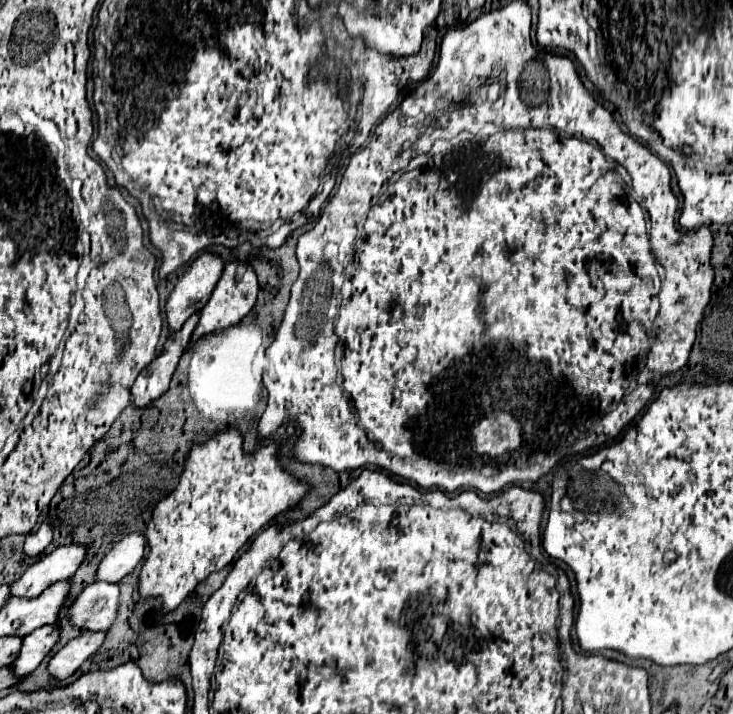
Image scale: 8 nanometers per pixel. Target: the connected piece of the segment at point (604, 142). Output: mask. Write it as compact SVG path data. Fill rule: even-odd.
M513 1L513 3L509 3L509 5L505 5L505 7L501 7L501 9L495 9L495 11L491 11L491 13L485 13L485 15L481 15L481 17L479 17L479 19L477 19L477 21L473 21L473 23L469 23L469 25L467 25L467 27L461 27L461 29L449 29L449 31L447 31L447 35L445 35L445 37L443 37L443 41L441 41L441 53L439 53L439 63L437 63L437 69L435 69L435 71L433 71L433 73L431 73L431 75L429 75L429 77L427 77L427 79L425 79L425 81L421 81L421 83L419 83L419 85L417 85L417 87L415 87L415 89L413 89L413 91L411 91L411 93L409 93L409 95L407 95L407 97L405 97L405 99L403 99L403 103L401 103L401 105L399 105L399 107L397 107L397 109L395 109L395 111L393 111L393 113L389 113L389 115L387 115L387 117L385 117L385 119L383 119L383 121L381 121L381 123L379 123L379 125L377 125L377 129L375 129L375 131L373 131L373 137L371 137L371 141L369 141L369 145L365 145L365 147L363 147L363 149L361 149L361 151L357 151L357 153L355 153L355 155L353 155L353 157L351 157L351 161L349 161L349 165L347 165L347 169L345 169L345 173L343 173L343 179L341 179L341 185L339 185L339 189L337 189L337 193L335 193L335 195L333 195L333 197L329 197L329 201L327 201L327 205L325 205L325 207L323 207L323 211L321 211L321 217L319 217L319 221L317 221L317 223L315 223L315 227L313 227L313 229L311 229L311 231L307 231L307 233L303 233L303 235L301 235L301 237L299 237L299 241L297 241L297 261L299 261L299 265L301 265L301 273L299 273L299 279L297 279L297 281L295 281L295 283L293 283L293 289L291 289L291 301L289 301L289 305L287 305L287 309L285 309L285 317L283 317L283 323L281 323L281 327L279 327L279 331L277 331L277 335L275 335L275 341L273 341L273 343L271 343L271 345L269 345L269 347L267 347L267 359L269 359L269 365L267 365L267 369L265 369L265 373L263 373L263 385L265 385L265 387L267 387L267 391L269 391L269 403L267 403L267 409L265 409L265 413L263 413L263 417L261 417L261 419L259 419L259 427L257 427L257 431L259 431L259 433L257 433L257 441L265 441L265 439L267 439L267 437L271 437L271 435L273 435L273 433L275 433L275 431L277 431L277 429L279 429L279 427L283 427L283 425L287 425L287 423L291 423L291 421L293 421L293 423L299 423L299 437L297 437L297 441L295 441L295 445L293 445L293 449L291 449L291 453L293 453L293 457L295 457L295 459L297 459L297 461L301 461L301 463L317 463L317 465L323 465L323 467L331 467L331 469L333 469L333 471L337 471L337 473L339 473L339 471L353 471L353 469L359 469L359 467L363 467L363 465L379 465L379 467L381 467L381 469L383 469L383 470L385 470L385 471L386 471L386 472L388 472L388 473L389 473L389 474L391 474L391 475L394 475L394 476L397 476L397 480L394 480L394 479L393 479L393 481L397 481L397 483L405 483L405 484L408 484L408 485L411 485L411 487L415 487L415 488L417 488L417 489L419 489L419 491L441 491L441 493L443 493L443 495L441 495L441 499L437 499L437 501L439 501L439 503L447 503L447 509L449 509L449 507L453 507L453 509L461 509L461 511L465 511L465 513L469 513L469 515L473 515L473 517L481 517L481 519L485 519L485 521L501 521L501 523L507 523L507 525L509 525L509 527L511 527L511 529L513 529L513 531L517 531L517 533L519 533L519 529L517 529L517 525L515 525L515 521L513 521L513 519L511 519L511 517L497 517L497 515L493 515L493 513L489 513L489 511L487 511L487 509L489 509L489 503L491 503L491 499L493 499L493 497L495 497L495 495L499 495L499 493L501 493L501 489L503 489L503 490L502 490L502 491L505 491L505 487L509 487L509 485L513 485L513 483L525 483L525 481L529 481L529 483L535 483L535 481L539 481L539 479L541 479L541 477L543 477L543 475L547 475L547 473L549 473L549 471L553 471L553 469L555 469L555 467L557 467L557 465L559 465L559 463L561 463L561 459L567 459L567 457L573 457L573 455L579 455L579 453L583 453L583 451L585 451L585 449L593 449L593 447L601 447L601 445L603 445L603 443L609 443L609 441L613 441L613 439L615 439L615 437L617 437L617 435L619 435L619 433L621 433L621 431L623 431L623 429L625 429L625 427L627 427L627 425L629 425L629 423L631 423L631 421L633 421L633 419L635 419L635 417L637 417L637 413L639 413L639 411L641 411L641 409L643 409L643 407L645 407L645 405L647 405L647 403L649 403L649 401L651 401L651 397L653 397L653 393L655 393L655 389L657 389L657 385L659 385L659 381L661 381L661 379L663 379L663 377L665 377L665 375L671 375L671 373L675 373L675 371L679 371L679 369L681 369L681 367L685 367L685 365L687 365L687 361L689 361L689 353L691 353L691 347L693 347L693 343L695 343L695 335L697 335L697 325L699 325L699 323L701 323L701 321L703 321L703 317L705 317L705 309L707 309L707 307L709 307L709 301L711 301L711 287L713 287L713 281L715 281L715 271L713 271L713 265L711 265L711 247L713 247L713 235L711 235L711 231L709 231L709 228L708 228L708 227L707 227L707 226L705 226L705 225L704 225L704 227L702 227L702 228L700 228L700 229L697 229L697 231L679 231L679 229L677 229L677 217L675 217L675 215L677 215L677 209L679 209L679 199L677 199L677 195L675 195L675 193L673 193L673 189L671 189L671 171L669 171L669 167L667 167L667 165L665 165L665 163L663 163L663 161L661 161L661 159L657 159L657 157L655 157L655 155L653 155L653 153L651 153L651 151L649 151L649 149L647 149L647 147L645 147L645 145L641 145L641 143L639 143L639 141L633 141L633 137L629 137L629 135L625 135L625 133L623 133L623 131L621 131L621 129L619 129L619 125L617 125L617 121L615 121L615 119L613 119L613 115L611 115L611 113L609 113L609 111L607 111L607 109L605 109L605 107L601 107L601 105L599 105L599 103L597 103L597 101L595 101L595 98L594 98L594 96L593 96L593 94L592 94L592 93L591 93L591 92L590 92L590 91L589 91L589 90L587 90L587 89L586 89L586 87L585 87L585 85L583 85L583 83L582 83L582 81L581 81L581 79L579 79L579 75L577 75L577 71L575 71L575 65L573 65L573 63L571 63L571 59L569 59L569 57L559 57L559 55L551 55L551 53L543 53L543 51L537 51L537 53L535 53L535 59L533 59L533 43L531 43L531 37L529 37L529 33L531 33L531 9L529 9L529 5L527 5L527 3L525 3L525 1ZM529 59L533 59L533 61L531 61L531 69L529 69L529 73L523 73L523 69L525 69L525 63L527 63L527 61L529 61ZM419 137L423 137L423 139L421 139L421 141L423 141L423 143L421 143L421 153L419 153L419 149L415 149L415 141L419 141ZM615 165L621 165L621 167L625 167L625 169L627 169L627 173L629 173L629 175L631 175L631 179L629 179L629 175L627 175L627 173L617 173L617 171L615 171ZM635 193L637 193L637 195L643 195L643 203L645 203L645 209L647 209L647 211L649 211L649 215L651 215L651 241L649 241L649 233L647 233L647 213L645 213L645 209L643 209L643 207L641 207L641 203L639 203L639 197L637 197L637 195L635 195ZM655 257L657 257L657 259L659 259L659 261L661 261L661 265L663 265L663 267L665 267L665 269L667 269L667 279L665 279L665 281L663 281L663 285L661 285L661 279L659 279L659 273L657 273L657 259L655 259ZM653 325L657 325L657 339L655 339L655 343L653 343L653 345L651 345L651 337L649 337L649 327L653 327ZM639 355L647 355L647 361L645 361L645 367L643 367L643 369L639 369L639 373L635 373L635 369L637 369L637 359L639 359Z

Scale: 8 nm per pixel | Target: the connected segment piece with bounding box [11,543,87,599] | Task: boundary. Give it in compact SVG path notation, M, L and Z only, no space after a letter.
M69 543L53 549L49 555L43 555L35 561L19 581L11 583L11 595L15 597L37 597L49 585L69 579L87 559L87 545Z

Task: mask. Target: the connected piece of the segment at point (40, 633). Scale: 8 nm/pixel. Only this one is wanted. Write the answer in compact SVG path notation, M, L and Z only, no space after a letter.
M43 625L23 639L23 649L15 659L13 667L19 677L27 677L39 667L39 663L51 653L61 635L61 625Z

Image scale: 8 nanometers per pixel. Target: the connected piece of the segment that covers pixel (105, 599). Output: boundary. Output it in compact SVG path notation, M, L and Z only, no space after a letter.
M91 583L71 605L69 617L73 625L89 631L107 631L117 619L119 595L117 583Z

